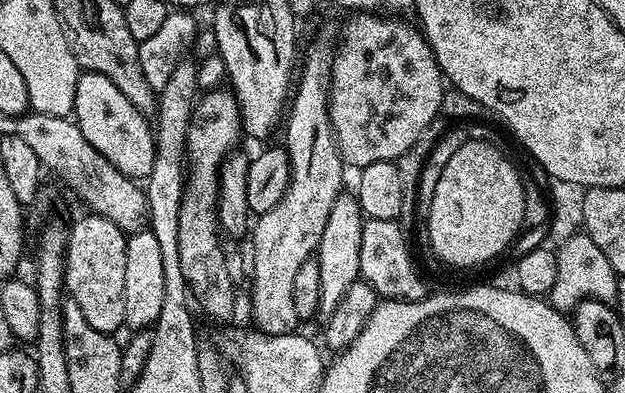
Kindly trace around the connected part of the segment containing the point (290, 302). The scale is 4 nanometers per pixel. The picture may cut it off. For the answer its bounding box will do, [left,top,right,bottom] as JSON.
[250,28,346,335]

